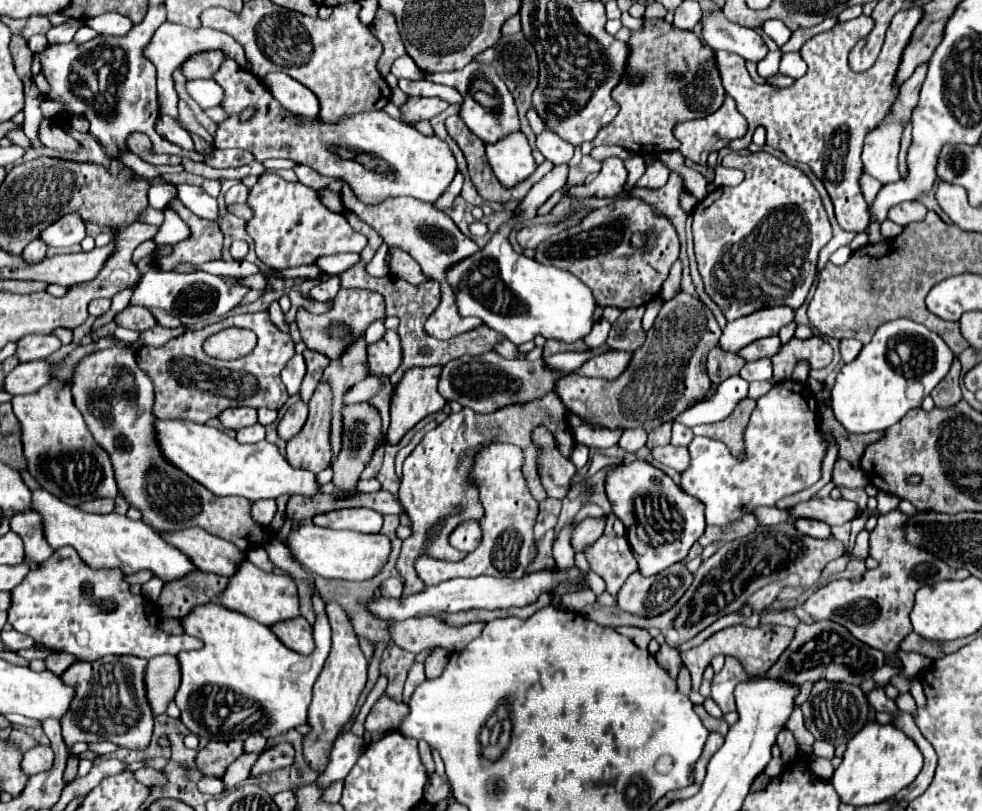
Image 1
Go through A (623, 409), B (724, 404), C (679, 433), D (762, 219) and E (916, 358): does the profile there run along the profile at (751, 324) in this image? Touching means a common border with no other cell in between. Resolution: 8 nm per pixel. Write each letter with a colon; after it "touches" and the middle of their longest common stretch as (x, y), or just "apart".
A: touches (719, 337)
B: apart
C: apart
D: touches (763, 308)
E: apart

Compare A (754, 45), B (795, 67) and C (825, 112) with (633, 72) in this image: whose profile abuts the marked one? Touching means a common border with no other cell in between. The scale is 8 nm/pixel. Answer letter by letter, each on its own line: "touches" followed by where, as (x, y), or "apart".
A: touches (710, 45)
B: apart
C: touches (719, 73)

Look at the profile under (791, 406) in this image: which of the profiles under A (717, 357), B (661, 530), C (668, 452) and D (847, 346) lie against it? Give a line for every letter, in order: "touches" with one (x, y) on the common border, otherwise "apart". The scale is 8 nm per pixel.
A: apart
B: touches (699, 500)
C: touches (689, 458)
D: apart

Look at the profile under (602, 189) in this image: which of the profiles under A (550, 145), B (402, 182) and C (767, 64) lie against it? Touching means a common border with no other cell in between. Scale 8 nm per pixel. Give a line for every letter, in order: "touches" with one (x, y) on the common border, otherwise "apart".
A: apart
B: apart
C: apart

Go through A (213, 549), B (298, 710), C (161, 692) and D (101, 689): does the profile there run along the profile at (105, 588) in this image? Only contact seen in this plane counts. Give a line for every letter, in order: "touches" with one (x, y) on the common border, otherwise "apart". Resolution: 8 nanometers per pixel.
A: apart
B: touches (192, 649)
C: touches (161, 654)
D: touches (113, 655)

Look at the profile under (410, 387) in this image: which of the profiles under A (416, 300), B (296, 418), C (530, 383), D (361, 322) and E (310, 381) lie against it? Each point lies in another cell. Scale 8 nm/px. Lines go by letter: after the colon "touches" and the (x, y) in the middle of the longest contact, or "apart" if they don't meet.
A: touches (417, 366)
B: apart
C: touches (438, 384)
D: apart
E: apart

